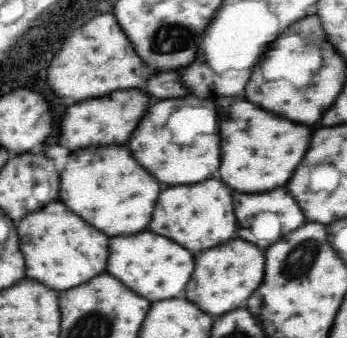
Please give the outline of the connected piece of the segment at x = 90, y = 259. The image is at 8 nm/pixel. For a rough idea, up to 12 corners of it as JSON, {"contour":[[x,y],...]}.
{"contour":[[62,203],[16,225],[26,277],[66,291],[100,275],[108,237]]}

